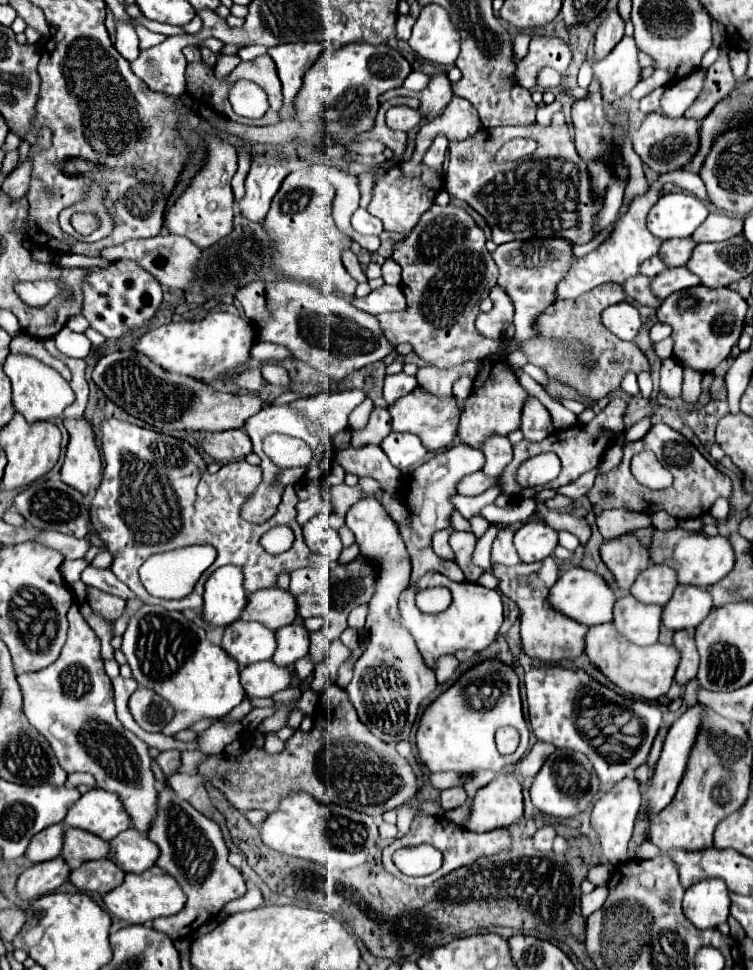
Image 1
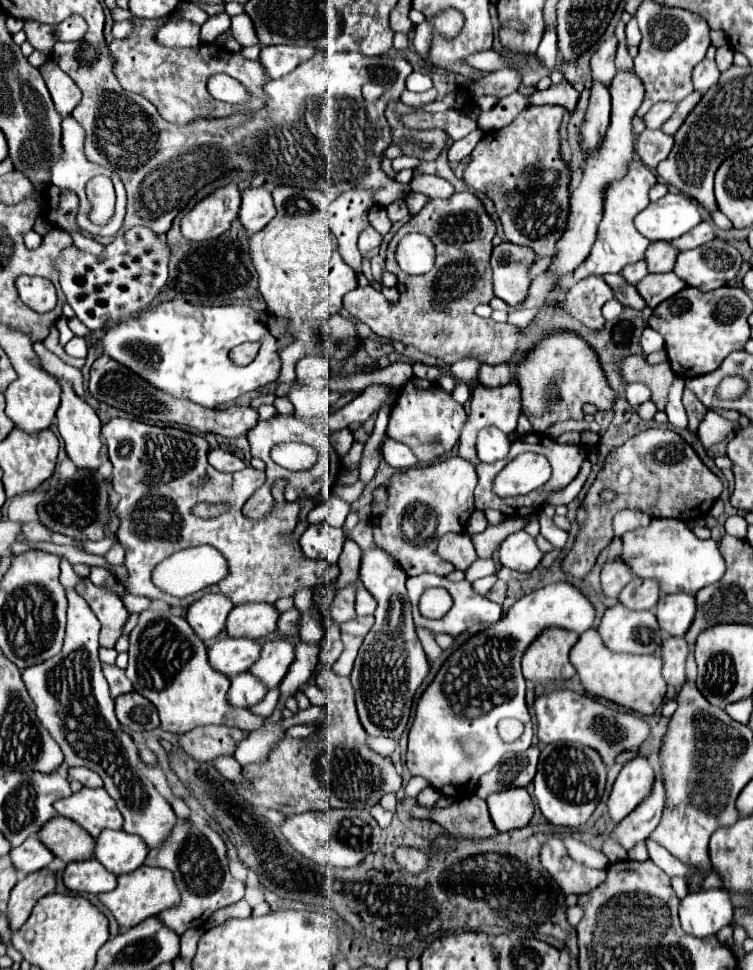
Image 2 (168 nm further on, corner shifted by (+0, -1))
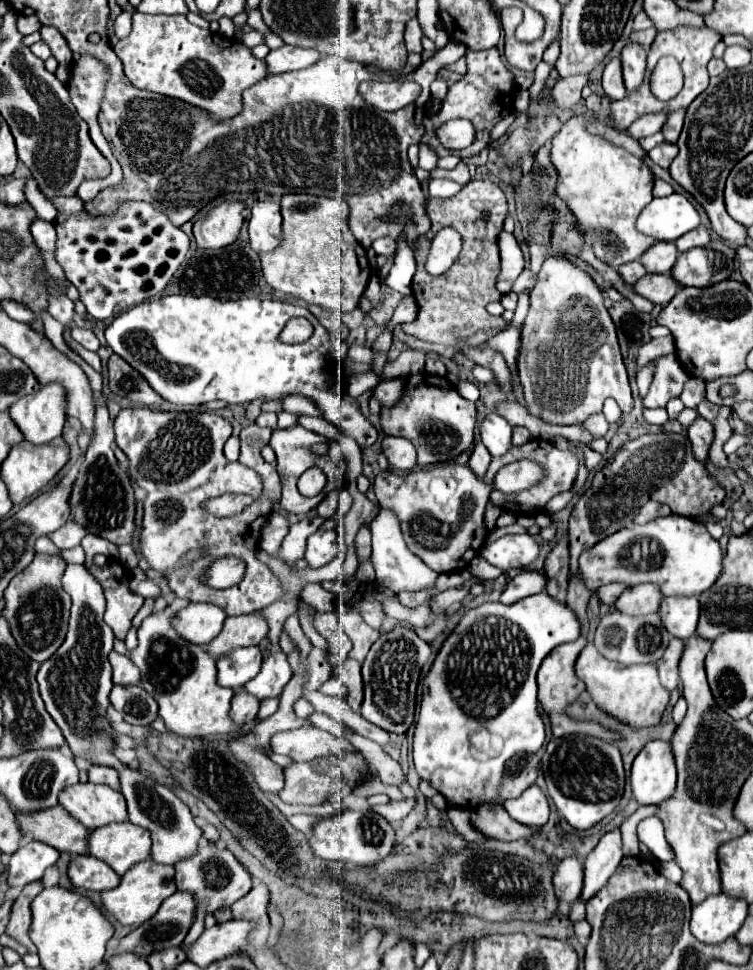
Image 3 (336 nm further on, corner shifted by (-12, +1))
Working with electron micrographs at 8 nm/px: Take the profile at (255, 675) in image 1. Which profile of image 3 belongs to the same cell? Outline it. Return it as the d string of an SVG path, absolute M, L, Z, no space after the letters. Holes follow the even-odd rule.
M237 692L231 700L231 718L237 724L253 724L259 712L259 698L251 698L251 694Z

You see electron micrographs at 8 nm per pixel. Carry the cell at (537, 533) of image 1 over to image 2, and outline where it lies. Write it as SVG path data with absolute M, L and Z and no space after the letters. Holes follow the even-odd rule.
M525 530L507 536L499 544L499 564L515 572L531 572L539 566L543 552L537 548L535 538Z

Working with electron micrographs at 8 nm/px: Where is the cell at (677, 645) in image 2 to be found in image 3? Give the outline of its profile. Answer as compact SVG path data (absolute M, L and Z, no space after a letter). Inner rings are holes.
M673 638L669 642L663 658L659 658L659 662L657 662L661 684L667 690L675 690L679 686L679 660L683 656L683 650L685 650L685 642L679 638Z

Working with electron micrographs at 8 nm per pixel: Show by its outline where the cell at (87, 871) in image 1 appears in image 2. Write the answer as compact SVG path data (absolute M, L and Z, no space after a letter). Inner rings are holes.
M91 858L83 862L69 862L63 872L63 882L75 892L101 894L115 888L117 876L107 872L95 858Z

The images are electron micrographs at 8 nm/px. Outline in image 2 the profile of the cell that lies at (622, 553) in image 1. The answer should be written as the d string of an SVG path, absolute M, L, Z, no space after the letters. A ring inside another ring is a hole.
M609 560L601 572L601 590L607 598L615 598L625 588L625 584L629 584L631 580L633 576L623 562Z

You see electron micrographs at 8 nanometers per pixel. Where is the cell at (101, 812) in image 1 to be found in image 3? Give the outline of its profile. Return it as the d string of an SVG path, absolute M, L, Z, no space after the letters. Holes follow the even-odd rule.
M75 784L59 794L59 804L89 830L127 820L125 798L105 784Z

